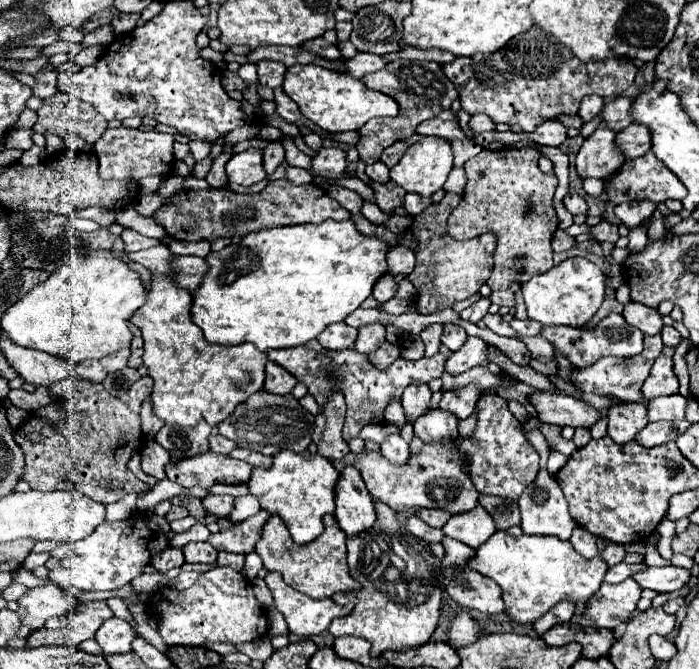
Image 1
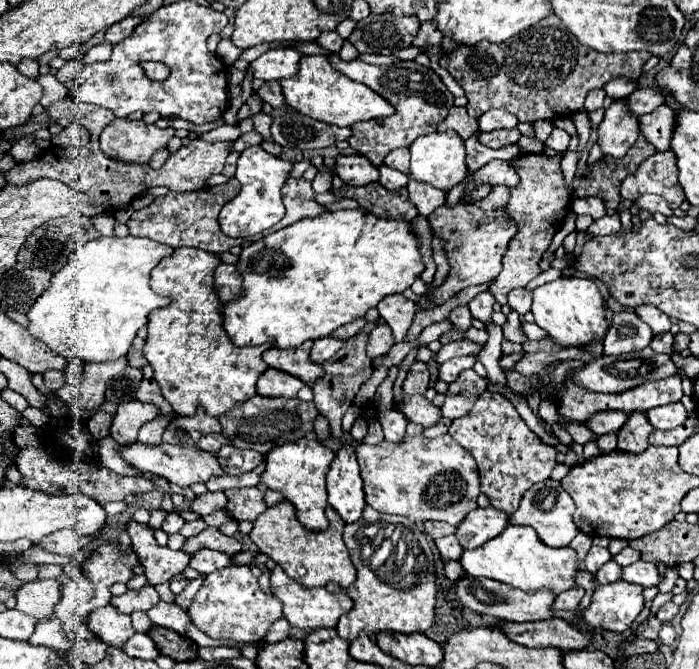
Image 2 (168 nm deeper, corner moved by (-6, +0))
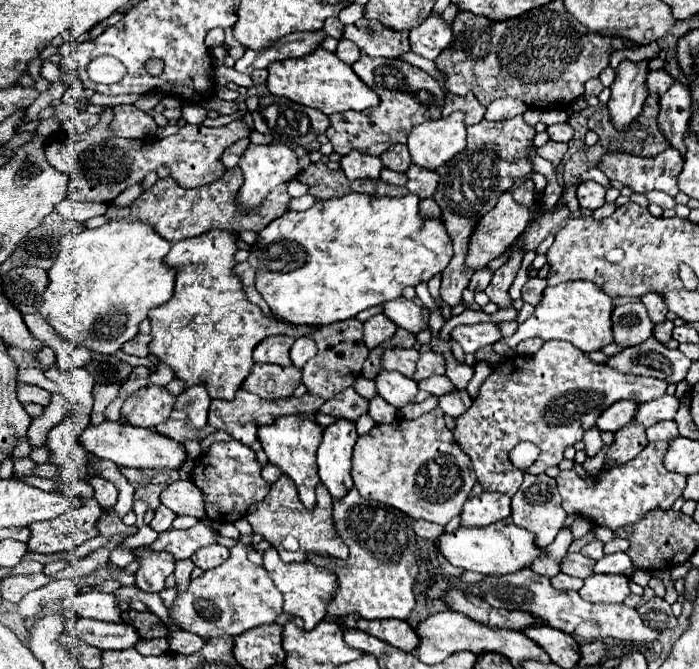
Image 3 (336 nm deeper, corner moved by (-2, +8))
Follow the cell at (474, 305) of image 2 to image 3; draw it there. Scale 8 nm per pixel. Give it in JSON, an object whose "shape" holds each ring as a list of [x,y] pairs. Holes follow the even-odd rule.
{"shape":[[[482,268],[482,270],[476,270],[472,280],[470,280],[470,290],[472,292],[480,292],[480,290],[486,290],[486,286],[490,284],[490,278],[492,278],[492,270],[490,268]]]}

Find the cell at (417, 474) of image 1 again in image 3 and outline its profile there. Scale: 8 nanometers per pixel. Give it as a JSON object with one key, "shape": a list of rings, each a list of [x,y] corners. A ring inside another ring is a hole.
{"shape":[[[436,408],[416,420],[398,418],[392,424],[376,424],[368,434],[358,436],[352,456],[352,480],[366,500],[376,500],[402,510],[410,518],[422,518],[426,522],[444,526],[448,524],[448,520],[462,512],[462,504],[468,500],[476,476],[472,470],[472,462],[454,442],[452,432],[444,426],[444,412]]]}

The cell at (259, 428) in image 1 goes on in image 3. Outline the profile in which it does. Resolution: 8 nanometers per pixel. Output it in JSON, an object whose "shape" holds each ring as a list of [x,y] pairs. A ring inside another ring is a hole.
{"shape":[[[242,388],[236,392],[234,400],[212,400],[210,410],[208,410],[208,424],[214,426],[216,430],[224,430],[228,432],[234,440],[250,446],[252,442],[256,442],[256,430],[262,424],[272,424],[274,418],[278,416],[288,416],[288,414],[304,414],[304,416],[312,416],[318,412],[318,408],[324,404],[324,400],[320,396],[312,396],[312,394],[304,394],[302,398],[290,396],[290,398],[280,398],[280,400],[262,400],[256,394],[244,392]]]}

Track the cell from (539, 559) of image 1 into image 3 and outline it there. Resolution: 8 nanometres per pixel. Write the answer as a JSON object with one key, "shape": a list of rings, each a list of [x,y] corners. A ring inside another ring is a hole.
{"shape":[[[510,518],[484,528],[460,526],[452,534],[442,534],[436,540],[436,550],[440,550],[440,554],[452,566],[460,566],[464,570],[480,574],[512,574],[516,570],[526,568],[526,564],[532,564],[534,558],[542,554],[542,550],[534,546],[532,532],[518,528],[516,524],[512,524]]]}

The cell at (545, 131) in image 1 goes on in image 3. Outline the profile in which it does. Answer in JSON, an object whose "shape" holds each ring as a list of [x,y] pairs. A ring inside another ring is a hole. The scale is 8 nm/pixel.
{"shape":[[[568,122],[552,124],[552,126],[548,126],[546,132],[548,132],[550,140],[554,140],[554,142],[570,142],[574,136],[574,128]]]}

